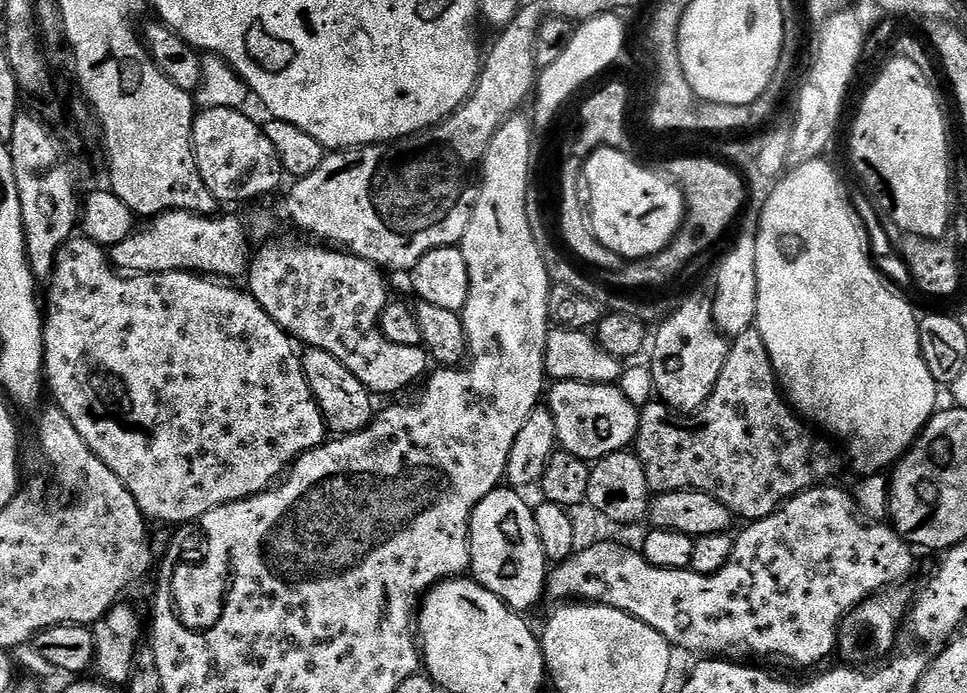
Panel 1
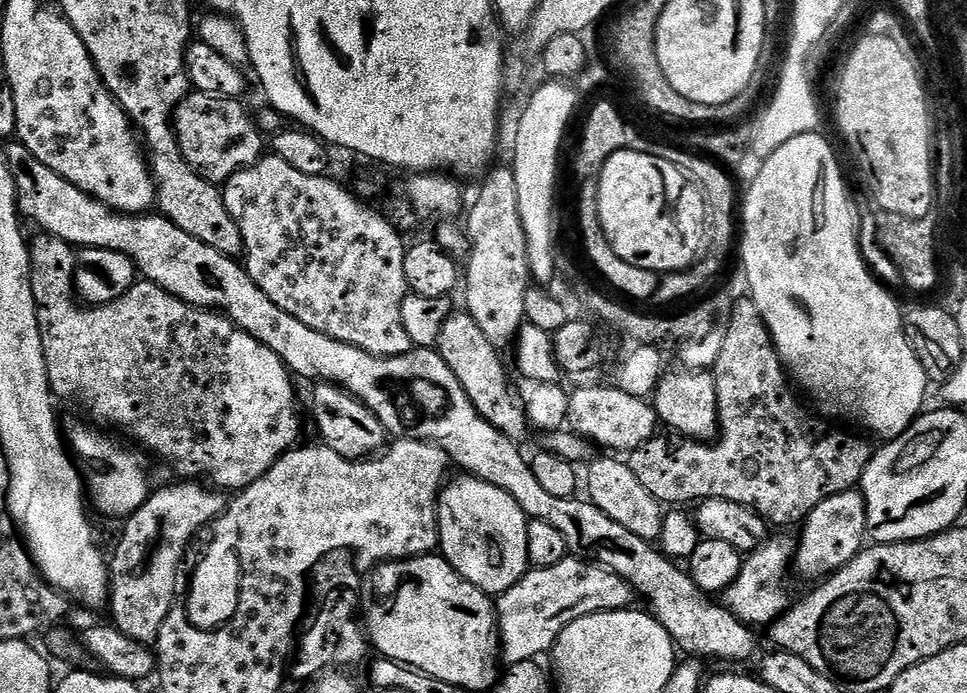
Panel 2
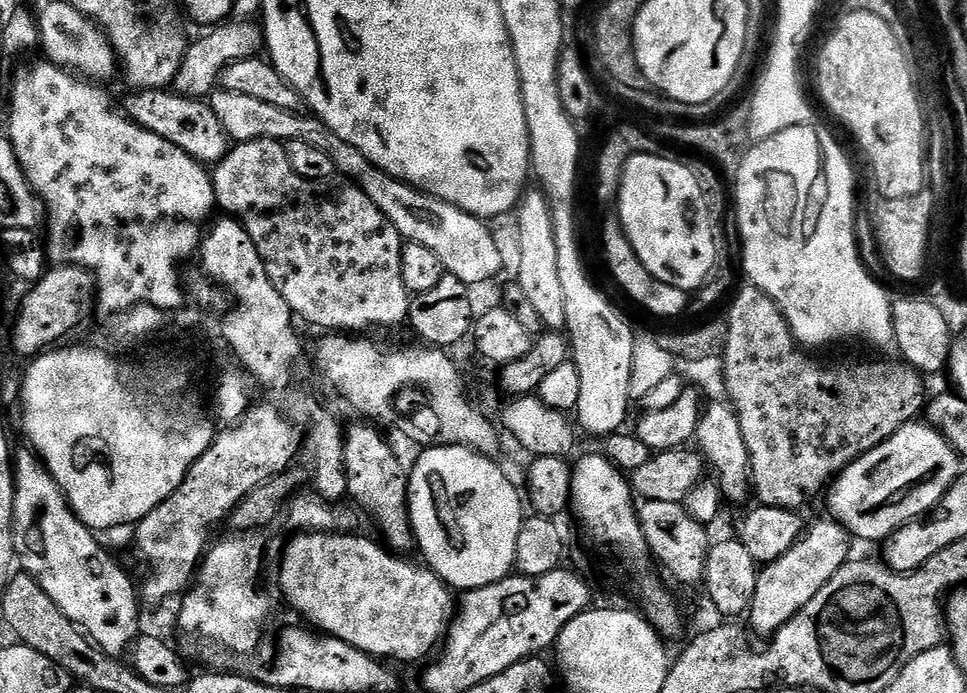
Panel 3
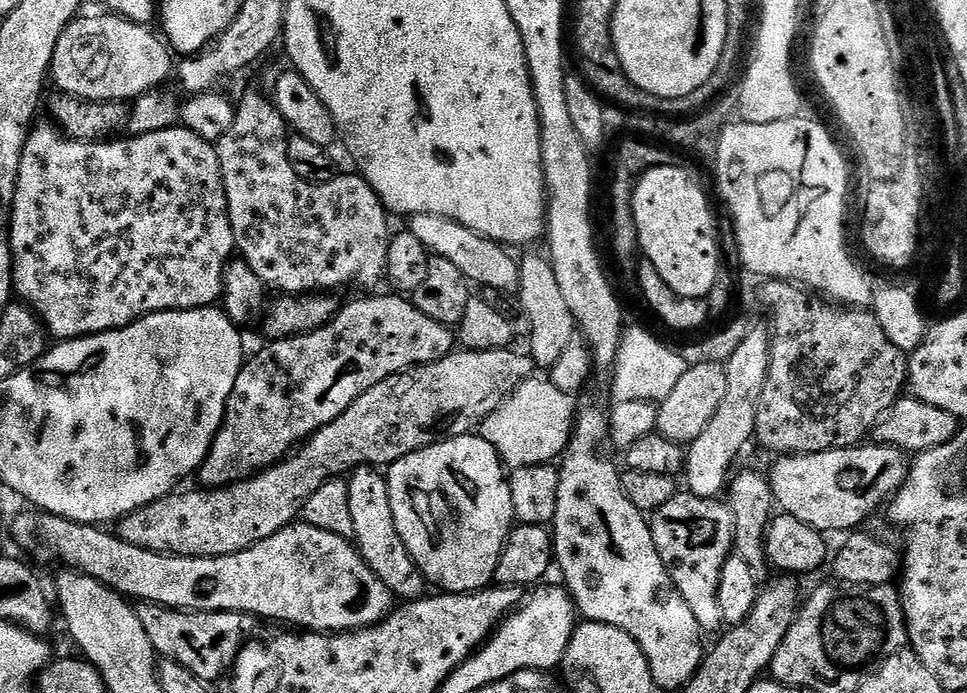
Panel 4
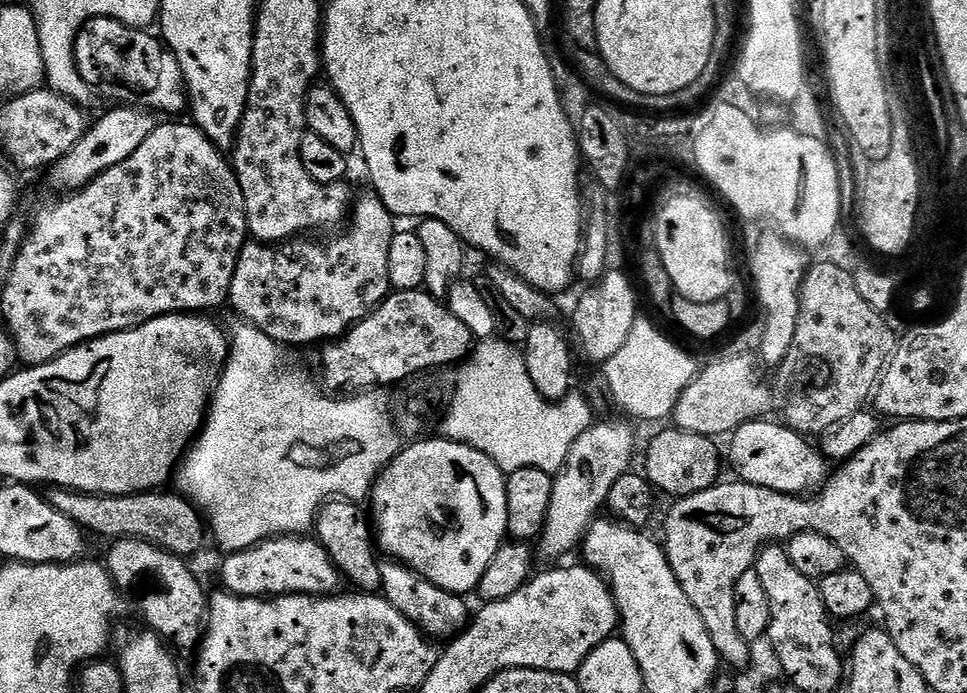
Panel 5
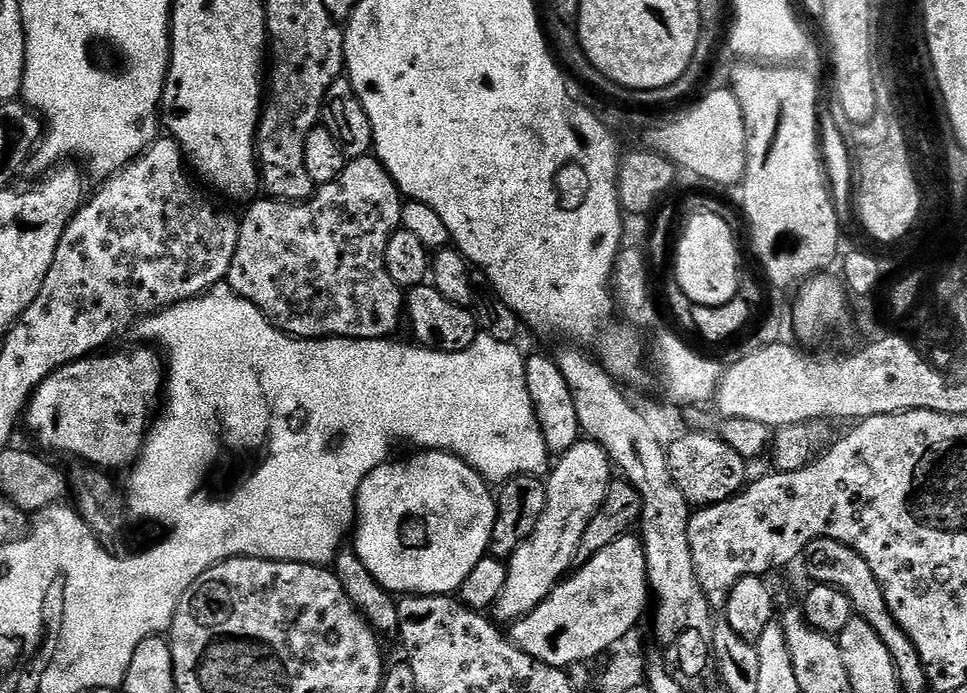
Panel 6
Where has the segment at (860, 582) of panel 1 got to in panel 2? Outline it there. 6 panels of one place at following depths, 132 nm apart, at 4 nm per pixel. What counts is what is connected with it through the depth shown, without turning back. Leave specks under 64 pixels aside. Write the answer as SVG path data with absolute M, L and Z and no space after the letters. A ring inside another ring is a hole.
M769 535L752 552L747 553L744 564L740 567L738 578L722 594L722 603L729 612L732 612L749 626L764 624L770 626L790 607L788 600L788 564L793 563L796 554L797 537ZM569 558L558 562L558 566L550 566L549 568L532 568L525 572L524 577L518 581L514 586L510 586L510 590L501 592L499 596L495 597L494 603L496 605L496 618L498 621L498 640L502 645L502 656L504 652L505 665L511 666L518 662L526 662L527 660L536 660L540 658L540 655L551 653L553 646L556 645L556 640L562 634L562 630L566 630L566 626L570 626L570 622L574 622L578 618L583 616L589 616L595 612L618 612L629 607L628 604L634 600L634 593L632 587L626 583L625 580L618 574L614 574L610 570L600 568L596 564L590 564L586 560L578 560L575 558Z

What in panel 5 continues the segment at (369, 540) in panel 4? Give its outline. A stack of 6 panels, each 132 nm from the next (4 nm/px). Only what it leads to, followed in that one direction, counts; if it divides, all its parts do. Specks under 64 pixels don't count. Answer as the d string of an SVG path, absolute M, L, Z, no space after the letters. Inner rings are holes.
M381 559L380 569L382 570L380 587L382 595L388 599L390 606L394 606L394 610L406 614L406 618L410 618L410 622L414 622L425 636L452 638L464 631L470 620L470 612L468 616L468 604L464 601L467 599L463 595L442 590L442 586L434 586L434 582L430 582L422 574L418 574L413 568L406 567L398 560Z

